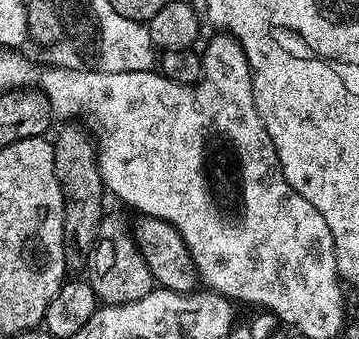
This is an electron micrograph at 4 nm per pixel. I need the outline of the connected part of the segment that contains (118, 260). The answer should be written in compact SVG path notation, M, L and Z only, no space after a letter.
M106 215L99 225L98 238L93 249L88 253L88 280L92 291L99 302L108 305L123 305L136 299L144 299L156 288L152 271L148 271L148 263L144 263L144 255L136 247L132 229L118 217Z

